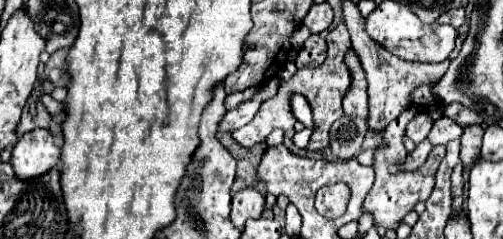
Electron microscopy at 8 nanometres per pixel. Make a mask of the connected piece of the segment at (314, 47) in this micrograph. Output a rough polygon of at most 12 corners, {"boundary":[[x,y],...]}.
{"boundary":[[323,34],[309,36],[297,54],[297,68],[313,68],[325,60]]}

